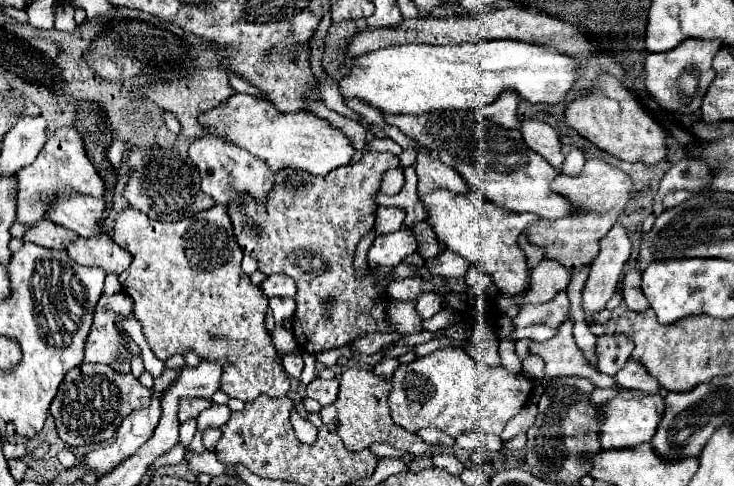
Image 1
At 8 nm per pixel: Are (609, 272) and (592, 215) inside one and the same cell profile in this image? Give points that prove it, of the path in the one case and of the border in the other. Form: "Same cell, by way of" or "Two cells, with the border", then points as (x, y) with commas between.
Two cells, with the border (590, 267), (593, 264), (593, 261), (597, 259), (597, 253), (599, 253), (599, 241), (613, 228), (613, 225), (617, 223)

